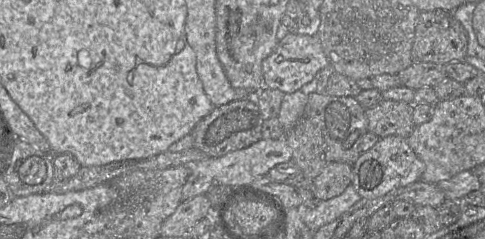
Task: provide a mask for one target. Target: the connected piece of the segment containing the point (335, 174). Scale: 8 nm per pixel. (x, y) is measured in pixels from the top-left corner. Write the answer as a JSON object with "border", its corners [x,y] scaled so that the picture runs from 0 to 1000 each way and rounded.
{"border":[[[707,678],[676,686],[643,753],[652,791],[654,833],[670,841],[707,808],[726,762],[726,695]]]}

